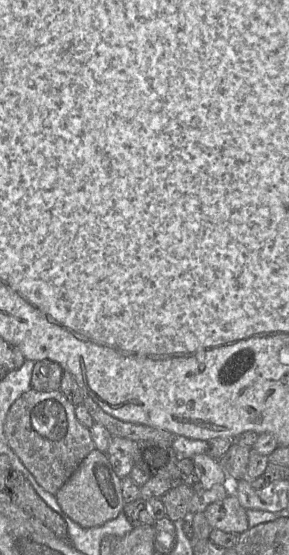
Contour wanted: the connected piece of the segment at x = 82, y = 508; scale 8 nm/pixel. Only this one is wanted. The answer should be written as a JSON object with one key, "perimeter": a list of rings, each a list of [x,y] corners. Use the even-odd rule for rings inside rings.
{"perimeter":[[[96,448],[80,463],[55,498],[62,511],[84,528],[98,527],[115,519],[124,509],[121,479],[116,475],[106,453]]]}

